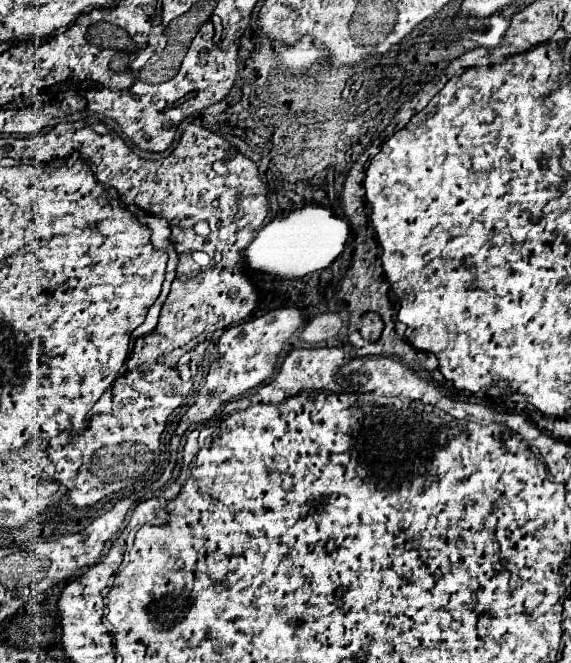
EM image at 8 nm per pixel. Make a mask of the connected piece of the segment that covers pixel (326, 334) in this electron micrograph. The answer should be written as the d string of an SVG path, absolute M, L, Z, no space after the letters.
M324 313L324 315L318 315L314 317L306 327L304 331L300 333L300 339L304 343L324 343L332 337L338 335L338 331L342 329L342 319L336 315L336 313Z

